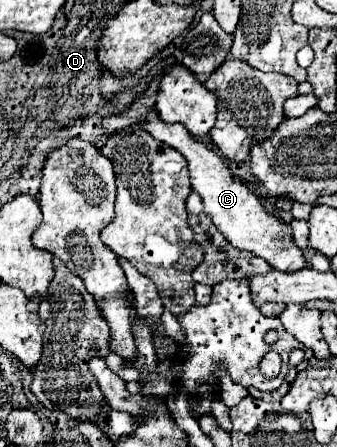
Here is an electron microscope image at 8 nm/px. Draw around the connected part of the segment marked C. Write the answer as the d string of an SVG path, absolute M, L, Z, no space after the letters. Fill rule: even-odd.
M157 111L149 113L145 125L147 125L147 131L157 141L161 141L161 143L177 149L187 159L187 163L189 163L189 175L191 175L191 189L201 195L207 215L211 215L215 227L223 233L223 237L233 247L237 247L241 251L249 251L249 253L265 259L277 271L299 271L299 269L305 267L303 253L301 253L299 247L295 247L295 241L293 241L293 235L291 235L291 227L285 221L269 215L263 209L263 205L257 199L257 195L251 193L241 183L241 179L237 179L229 171L229 167L223 163L221 157L217 157L211 149L207 149L197 139L193 139L189 135L189 131L181 123L175 123L175 125L163 123L159 119Z

